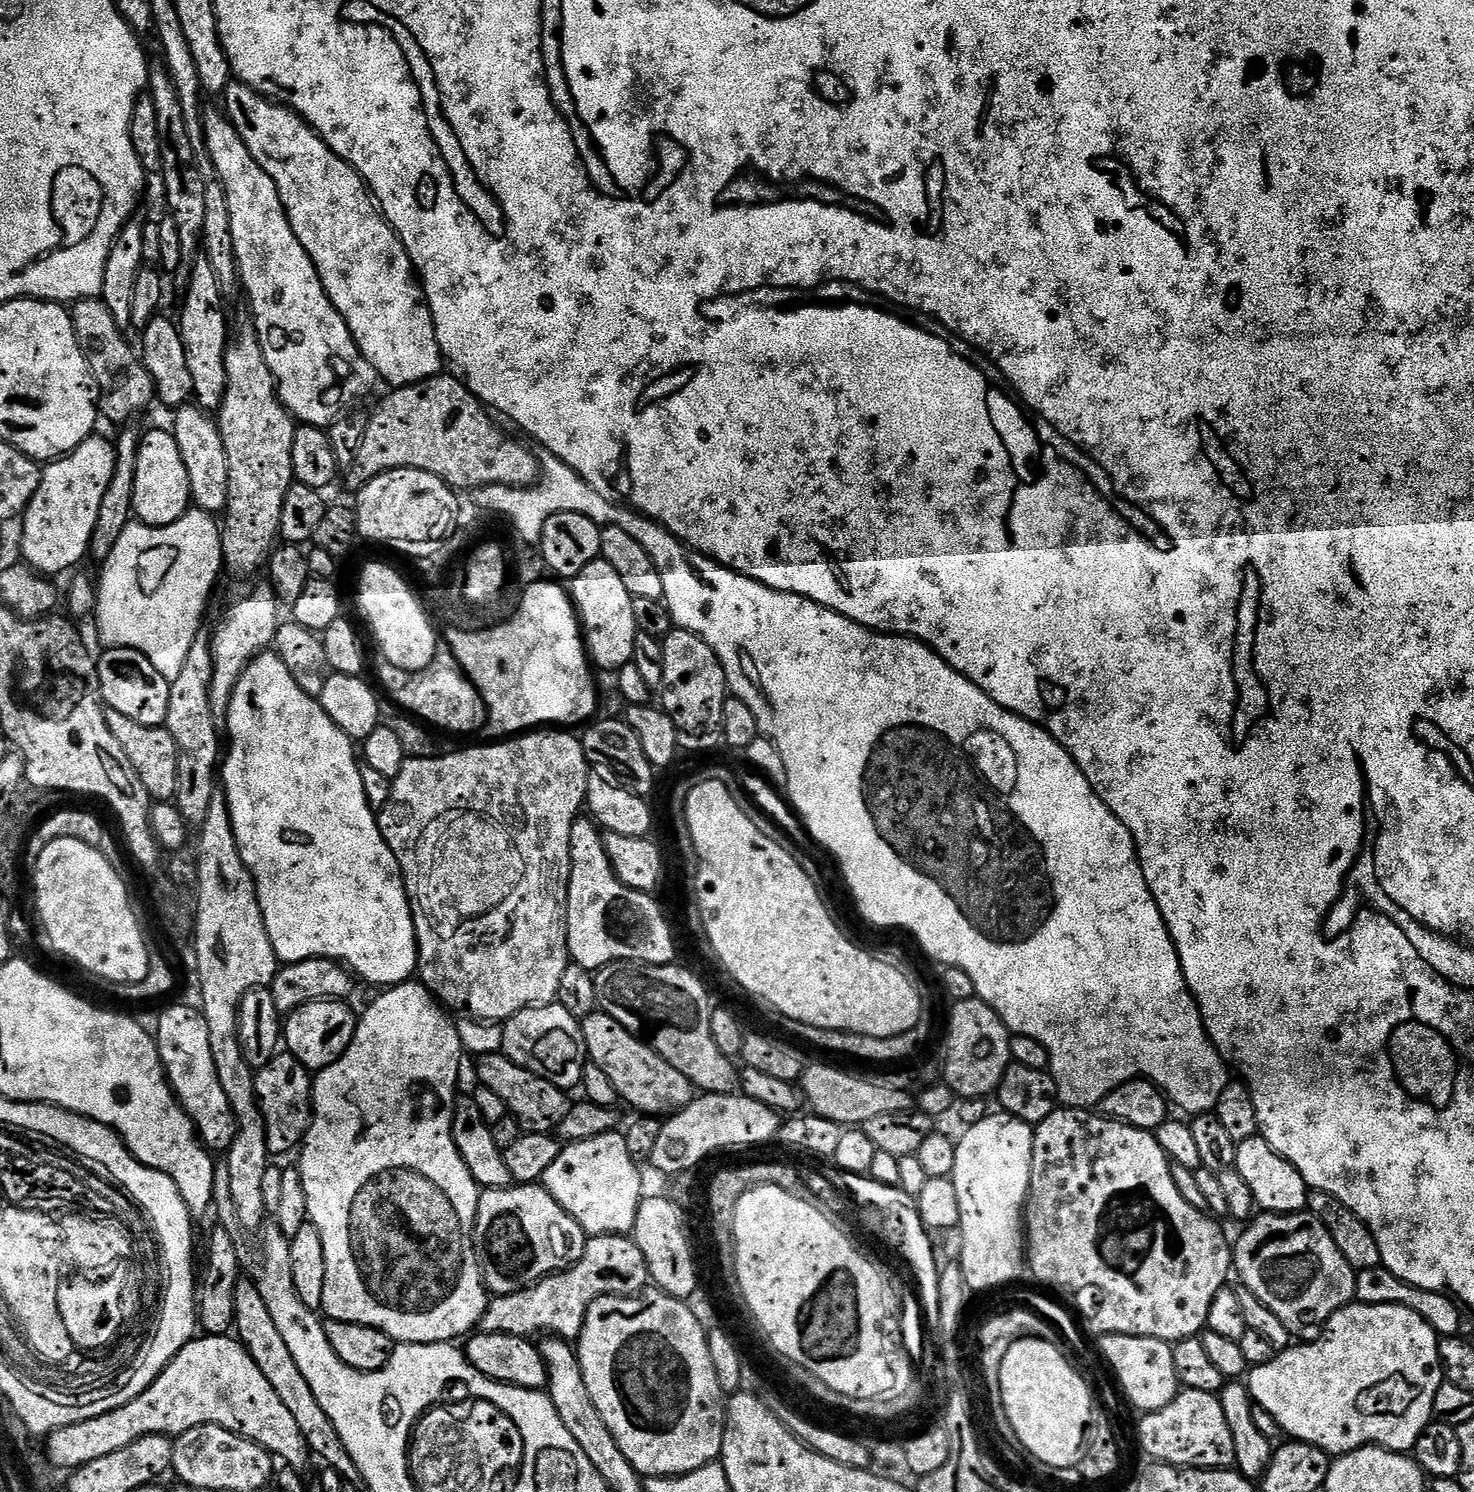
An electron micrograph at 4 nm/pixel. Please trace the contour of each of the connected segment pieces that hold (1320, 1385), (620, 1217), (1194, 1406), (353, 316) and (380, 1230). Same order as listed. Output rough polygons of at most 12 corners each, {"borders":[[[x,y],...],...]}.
{"borders":[[[1347,1304],[1248,1395],[1333,1458],[1411,1453],[1445,1383],[1406,1306]],[[624,1132],[565,1143],[542,1183],[589,1237],[646,1192]],[[1184,1388],[1143,1413],[1156,1462],[1226,1468],[1234,1434],[1215,1392]],[[229,84],[316,273],[387,387],[441,375],[368,185],[291,108]],[[389,987],[299,1149],[322,1312],[467,1337],[490,1293],[456,1020]]]}

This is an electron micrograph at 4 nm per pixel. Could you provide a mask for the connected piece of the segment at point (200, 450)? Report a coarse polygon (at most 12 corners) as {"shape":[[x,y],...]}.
{"shape":[[192,402],[175,409],[192,504],[223,513],[230,462],[219,423]]}

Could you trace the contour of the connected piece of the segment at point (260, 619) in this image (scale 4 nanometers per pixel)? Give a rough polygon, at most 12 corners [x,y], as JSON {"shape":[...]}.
{"shape":[[256,588],[210,636],[211,706],[228,715],[252,659],[275,645],[281,605]]}

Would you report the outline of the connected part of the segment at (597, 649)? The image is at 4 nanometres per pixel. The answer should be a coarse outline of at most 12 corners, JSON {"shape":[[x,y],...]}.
{"shape":[[597,558],[571,577],[586,652],[619,670],[636,649],[634,598]]}

